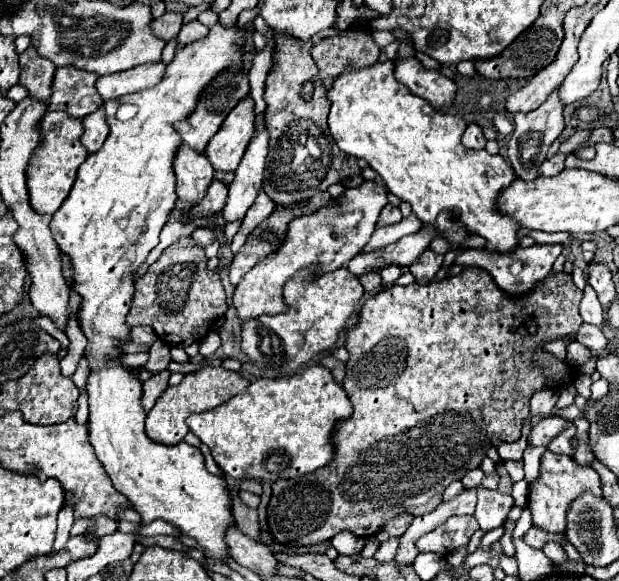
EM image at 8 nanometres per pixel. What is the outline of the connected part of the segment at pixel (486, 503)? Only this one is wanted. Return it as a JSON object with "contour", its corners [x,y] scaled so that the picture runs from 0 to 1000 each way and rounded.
{"contour":[[[772,842],[772,869],[766,890],[775,900],[779,914],[795,914],[811,904],[811,883],[821,883],[827,873],[827,855],[811,852],[792,842]]]}

